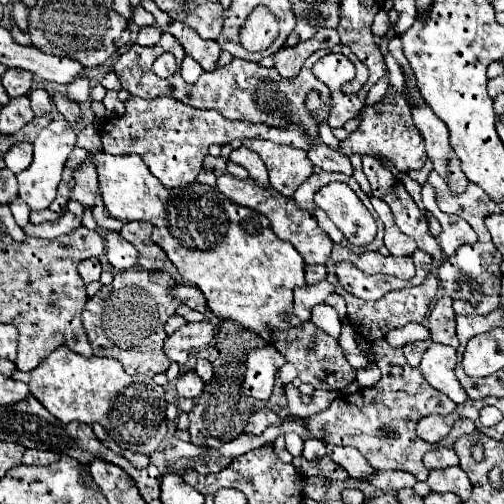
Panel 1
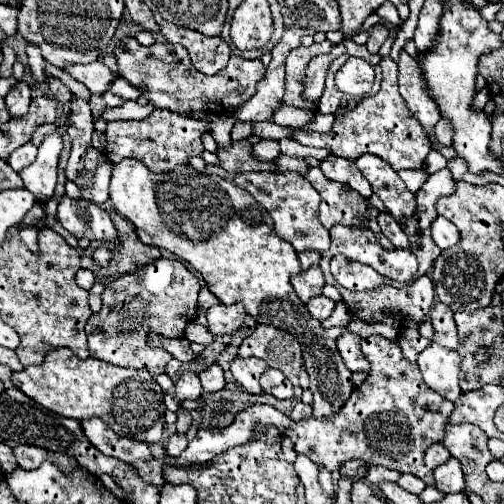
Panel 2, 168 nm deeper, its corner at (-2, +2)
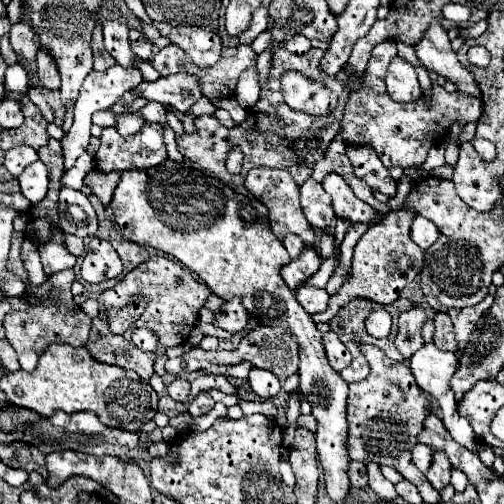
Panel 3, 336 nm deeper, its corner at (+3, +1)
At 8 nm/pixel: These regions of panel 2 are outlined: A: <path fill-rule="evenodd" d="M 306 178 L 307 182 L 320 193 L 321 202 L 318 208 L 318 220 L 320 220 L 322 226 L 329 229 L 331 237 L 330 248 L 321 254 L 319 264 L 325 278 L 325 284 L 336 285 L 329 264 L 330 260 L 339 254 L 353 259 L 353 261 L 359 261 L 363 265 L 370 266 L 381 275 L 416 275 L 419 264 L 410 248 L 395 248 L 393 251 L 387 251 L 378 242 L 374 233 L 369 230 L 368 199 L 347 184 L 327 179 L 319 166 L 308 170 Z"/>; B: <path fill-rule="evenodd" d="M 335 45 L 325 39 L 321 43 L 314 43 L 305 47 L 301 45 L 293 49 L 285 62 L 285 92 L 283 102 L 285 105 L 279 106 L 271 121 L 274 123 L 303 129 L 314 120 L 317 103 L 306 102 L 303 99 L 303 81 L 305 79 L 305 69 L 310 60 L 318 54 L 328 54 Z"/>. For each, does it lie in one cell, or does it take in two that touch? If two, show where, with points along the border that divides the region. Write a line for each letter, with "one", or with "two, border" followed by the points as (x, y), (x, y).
A: two, border (329, 229), (335, 225), (345, 225), (356, 229), (368, 230)
B: two, border (285, 105), (289, 104), (315, 109)

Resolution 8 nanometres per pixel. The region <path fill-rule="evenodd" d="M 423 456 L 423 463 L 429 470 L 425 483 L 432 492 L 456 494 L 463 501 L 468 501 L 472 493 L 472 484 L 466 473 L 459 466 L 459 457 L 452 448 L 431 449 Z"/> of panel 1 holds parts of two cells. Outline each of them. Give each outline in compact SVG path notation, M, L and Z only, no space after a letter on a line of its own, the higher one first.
M452 448L431 449L423 456L423 463L428 470L459 465L459 457Z
M459 465L429 470L427 481L432 492L456 494L463 501L468 501L472 493L472 484Z

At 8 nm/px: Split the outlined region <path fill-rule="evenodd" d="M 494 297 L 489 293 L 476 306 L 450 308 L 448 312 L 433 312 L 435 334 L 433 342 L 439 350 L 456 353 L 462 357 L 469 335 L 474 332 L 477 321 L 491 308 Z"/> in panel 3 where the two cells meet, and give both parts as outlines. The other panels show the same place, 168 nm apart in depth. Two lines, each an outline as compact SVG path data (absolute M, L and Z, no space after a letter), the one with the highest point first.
M487 293L485 298L483 298L483 300L481 300L476 306L450 308L450 310L446 312L452 320L452 325L454 326L454 332L458 342L456 356L462 357L469 335L474 332L477 321L481 319L481 316L484 316L484 312L491 308L493 301L494 297Z
M433 312L435 334L433 342L439 350L456 353L458 351L458 342L454 332L452 320L445 312Z

